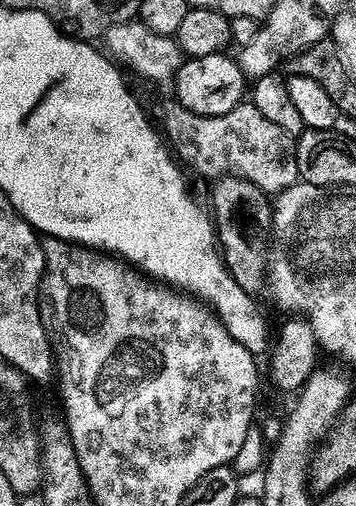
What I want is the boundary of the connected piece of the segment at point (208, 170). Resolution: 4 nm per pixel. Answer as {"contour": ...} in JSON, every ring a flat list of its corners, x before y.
{"contour":[[168,96,164,102,156,104,153,118,165,135,174,157,184,158,203,178,243,178,268,196,278,195,280,190,300,181,295,159,296,139,277,128,277,124,265,120,250,100,240,102,221,116,205,116,189,112,189,108]]}

